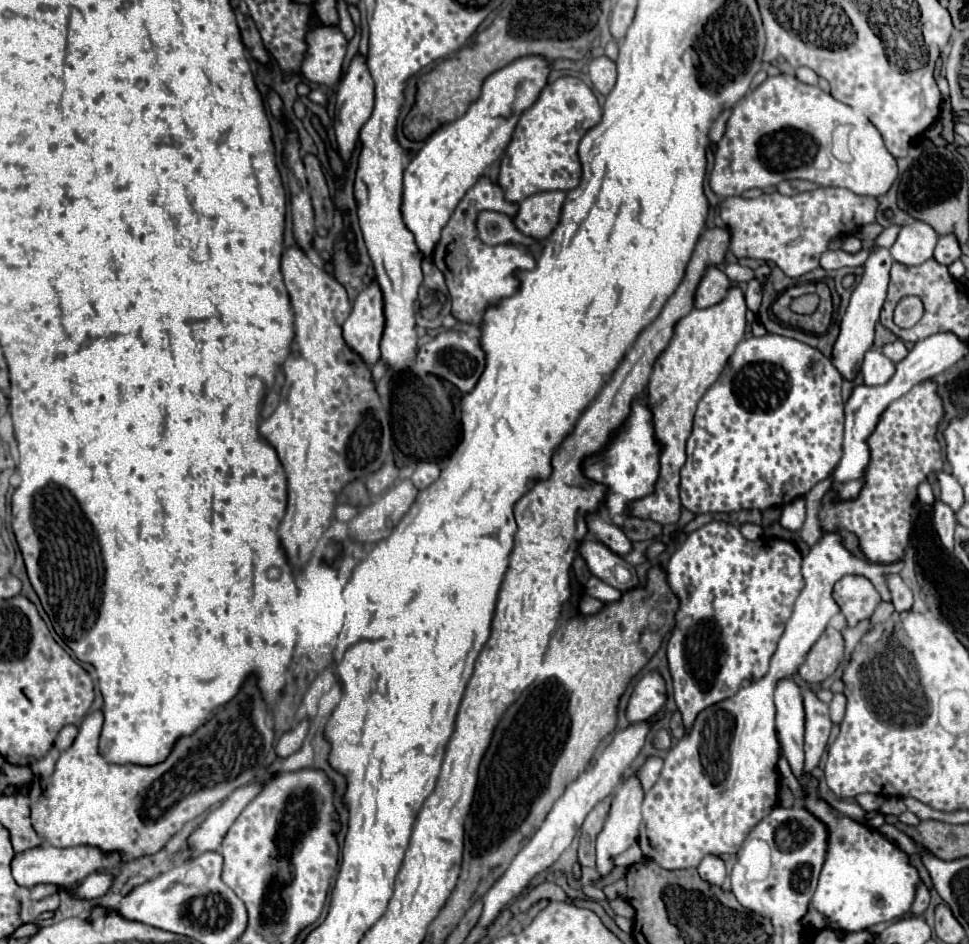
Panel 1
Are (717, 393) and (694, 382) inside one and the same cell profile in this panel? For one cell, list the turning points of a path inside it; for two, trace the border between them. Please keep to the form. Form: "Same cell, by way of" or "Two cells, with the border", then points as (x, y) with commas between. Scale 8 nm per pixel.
Two cells, with the border (687, 439), (691, 434), (693, 419), (701, 397), (722, 375), (729, 357), (732, 355), (732, 352), (735, 352), (739, 343)

